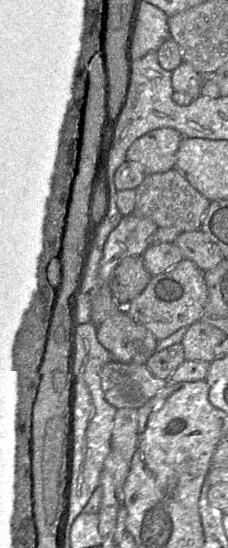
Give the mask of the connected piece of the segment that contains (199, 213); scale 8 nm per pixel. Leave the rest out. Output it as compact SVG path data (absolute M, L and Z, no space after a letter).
M177 169L147 174L135 190L136 205L133 214L152 220L158 227L175 228L179 232L200 230L202 219L211 203Z

